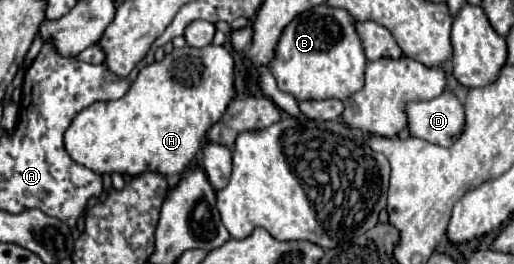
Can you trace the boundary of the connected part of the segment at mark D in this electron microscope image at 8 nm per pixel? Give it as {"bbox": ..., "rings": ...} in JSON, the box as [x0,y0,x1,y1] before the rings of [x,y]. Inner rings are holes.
{"bbox":[405,92,465,146],"rings":[[[453,92],[405,106],[409,134],[437,146],[451,146],[465,126],[465,110]]]}

